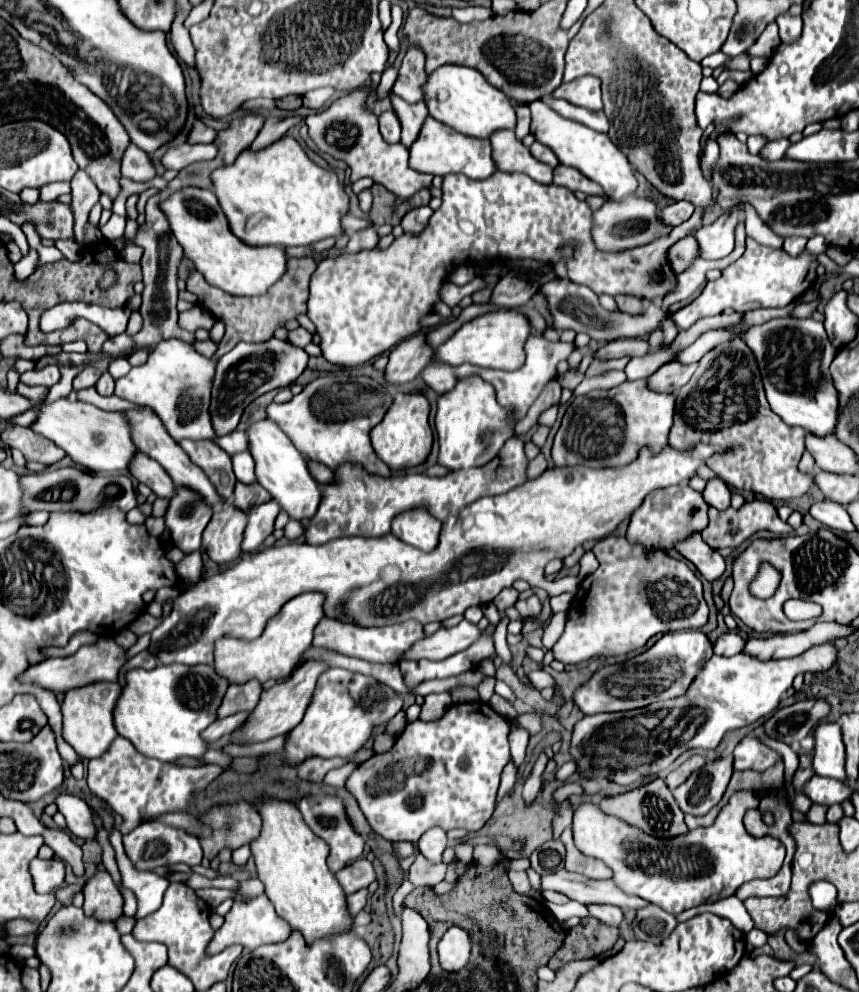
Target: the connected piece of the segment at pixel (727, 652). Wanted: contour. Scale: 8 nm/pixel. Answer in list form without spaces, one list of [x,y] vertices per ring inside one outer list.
[[[727,632],[725,636],[721,636],[717,642],[715,642],[715,654],[721,654],[721,656],[733,656],[733,654],[739,654],[743,650],[745,642],[739,634],[735,632]]]

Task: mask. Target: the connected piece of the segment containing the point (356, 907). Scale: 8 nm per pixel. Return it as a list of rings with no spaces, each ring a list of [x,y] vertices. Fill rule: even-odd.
[[[359,890],[359,892],[355,892],[355,894],[351,894],[351,896],[347,896],[347,908],[349,908],[349,912],[355,916],[363,906],[365,906],[365,902],[367,902],[367,896],[369,896],[369,892],[367,890]]]

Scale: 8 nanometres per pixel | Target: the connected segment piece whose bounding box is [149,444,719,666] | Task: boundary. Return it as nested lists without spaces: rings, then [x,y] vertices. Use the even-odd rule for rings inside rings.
[[[671,446],[663,452],[653,454],[649,448],[641,448],[639,456],[623,468],[585,468],[585,466],[563,466],[545,470],[539,478],[527,480],[527,484],[515,486],[505,494],[479,498],[465,506],[455,520],[443,524],[439,534],[439,544],[431,552],[421,552],[403,544],[393,534],[379,538],[365,536],[345,536],[331,540],[321,546],[309,544],[287,544],[271,546],[261,552],[243,556],[235,560],[221,574],[209,576],[195,588],[179,594],[173,612],[163,618],[163,622],[153,630],[151,648],[161,664],[213,664],[213,642],[231,634],[239,640],[253,640],[261,634],[265,622],[275,616],[281,606],[303,592],[321,592],[325,596],[323,614],[327,618],[349,616],[357,626],[393,626],[405,620],[417,620],[421,624],[441,622],[449,616],[463,614],[469,606],[489,604],[503,588],[511,586],[515,580],[529,582],[531,588],[543,584],[543,568],[553,558],[569,556],[577,546],[587,540],[601,540],[611,534],[617,524],[629,518],[643,502],[643,498],[659,488],[673,484],[687,484],[695,476],[695,470],[705,464],[705,458],[715,454],[719,448],[695,446],[693,452],[677,452]],[[231,612],[245,612],[249,616],[247,624],[229,624]]]

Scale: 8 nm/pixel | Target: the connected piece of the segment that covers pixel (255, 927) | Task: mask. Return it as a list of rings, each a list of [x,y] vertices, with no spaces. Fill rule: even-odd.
[[[261,894],[259,898],[247,902],[247,904],[241,904],[241,902],[235,902],[233,908],[227,912],[225,916],[225,924],[215,932],[215,936],[211,938],[209,946],[207,946],[207,954],[217,954],[221,952],[223,948],[227,946],[233,946],[233,944],[239,944],[243,946],[245,950],[255,950],[257,946],[263,946],[263,944],[273,944],[273,942],[283,942],[287,940],[287,934],[291,932],[291,926],[279,918],[275,914],[275,908],[273,904],[267,900],[265,894]]]

